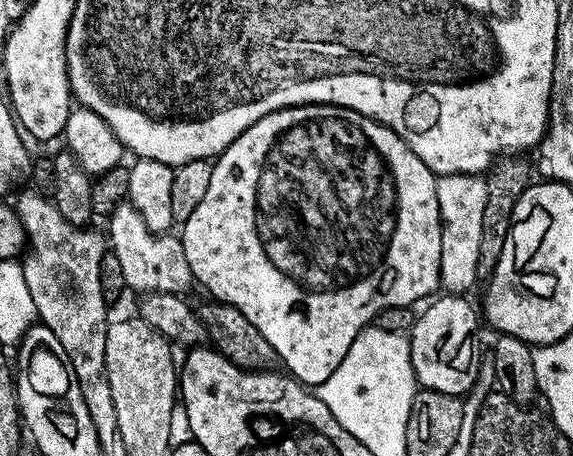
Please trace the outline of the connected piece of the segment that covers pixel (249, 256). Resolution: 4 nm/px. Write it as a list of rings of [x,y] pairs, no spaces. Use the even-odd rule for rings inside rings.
[[[292,105],[288,109],[279,109],[251,125],[230,147],[226,147],[219,157],[215,158],[210,187],[206,196],[194,215],[182,222],[182,240],[186,251],[186,263],[190,263],[190,271],[197,282],[200,281],[209,289],[211,296],[217,301],[238,307],[258,331],[274,347],[277,358],[283,368],[305,387],[315,387],[326,383],[330,375],[346,359],[346,351],[350,351],[350,343],[361,331],[367,330],[375,322],[376,317],[386,307],[415,306],[415,301],[423,302],[437,292],[440,285],[440,208],[438,207],[438,191],[436,190],[437,174],[433,173],[408,144],[382,123],[370,119],[353,109],[341,105]]]

